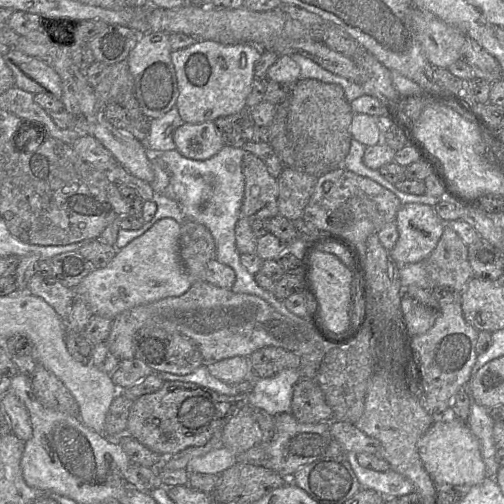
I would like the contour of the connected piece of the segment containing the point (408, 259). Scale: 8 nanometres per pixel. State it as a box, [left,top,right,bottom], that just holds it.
[390,204,445,265]

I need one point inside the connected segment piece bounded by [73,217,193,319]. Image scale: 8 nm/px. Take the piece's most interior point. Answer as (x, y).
(148, 269)

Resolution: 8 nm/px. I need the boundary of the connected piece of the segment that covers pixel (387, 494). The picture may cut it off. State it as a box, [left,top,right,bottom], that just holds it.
[345,452,414,498]

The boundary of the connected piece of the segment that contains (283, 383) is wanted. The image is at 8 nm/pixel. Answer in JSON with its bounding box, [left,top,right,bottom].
[247,369,299,416]

